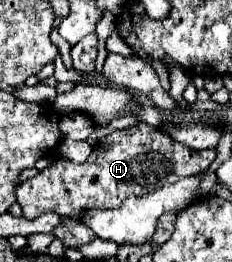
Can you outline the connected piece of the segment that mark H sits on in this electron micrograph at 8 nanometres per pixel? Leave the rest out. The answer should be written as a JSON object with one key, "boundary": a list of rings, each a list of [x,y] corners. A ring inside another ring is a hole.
{"boundary":[[[140,123],[102,137],[102,147],[96,147],[84,163],[72,163],[68,159],[52,161],[46,169],[38,171],[38,175],[16,185],[16,203],[28,219],[46,211],[80,217],[88,209],[116,209],[130,195],[148,195],[186,175],[206,171],[214,157],[214,149],[190,153],[156,127]]]}

